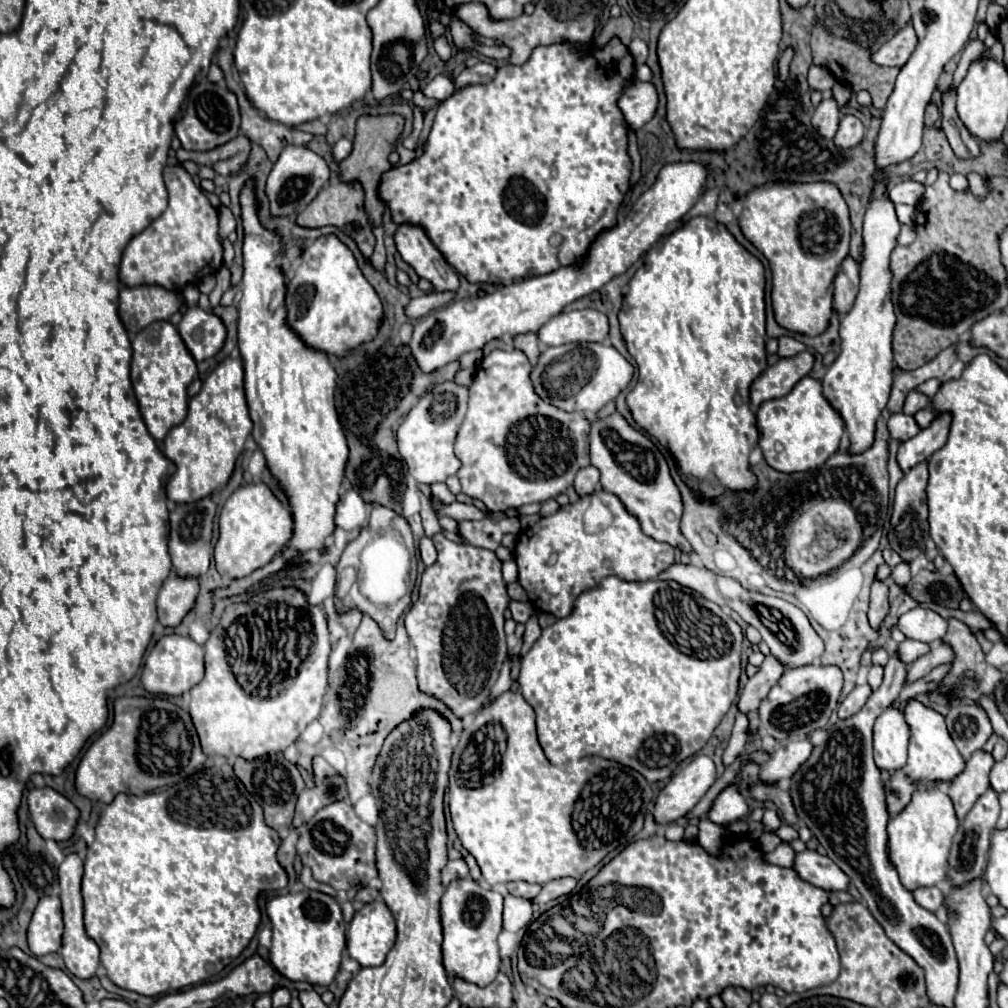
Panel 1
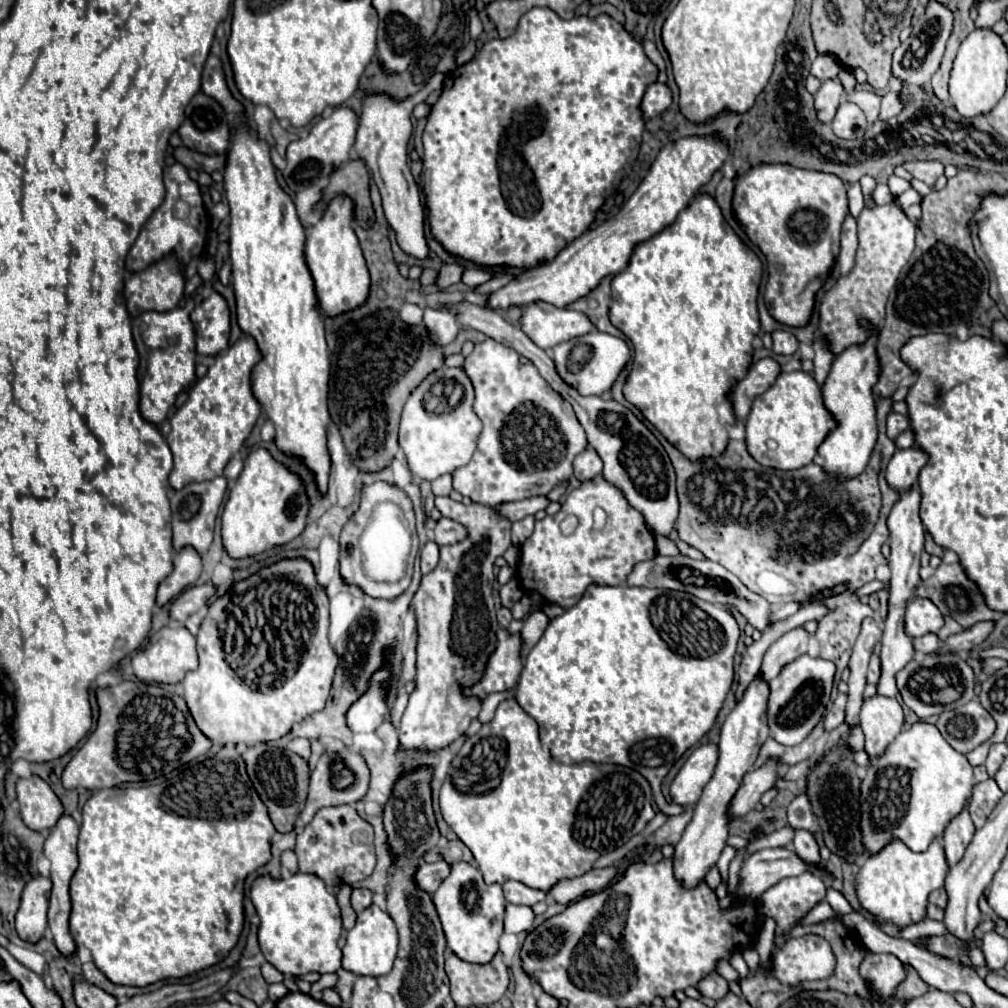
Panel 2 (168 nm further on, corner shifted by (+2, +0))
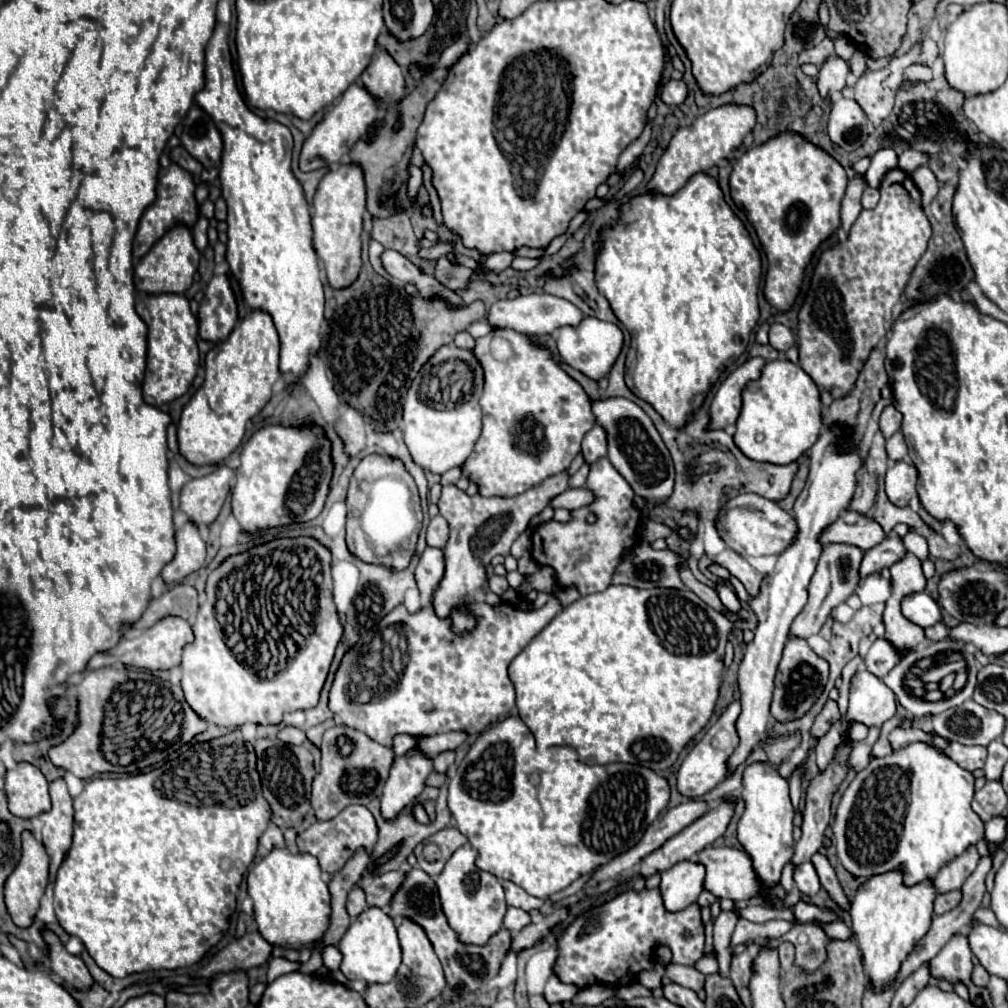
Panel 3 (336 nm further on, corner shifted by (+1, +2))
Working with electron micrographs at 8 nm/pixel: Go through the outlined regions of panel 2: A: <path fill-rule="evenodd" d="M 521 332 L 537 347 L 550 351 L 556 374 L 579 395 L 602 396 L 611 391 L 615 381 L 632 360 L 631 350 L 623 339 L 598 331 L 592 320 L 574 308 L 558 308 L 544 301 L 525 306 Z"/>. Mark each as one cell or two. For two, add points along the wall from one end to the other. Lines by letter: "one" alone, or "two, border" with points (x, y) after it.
A: two, border (596, 330), (590, 330), (580, 337), (560, 342), (549, 350)

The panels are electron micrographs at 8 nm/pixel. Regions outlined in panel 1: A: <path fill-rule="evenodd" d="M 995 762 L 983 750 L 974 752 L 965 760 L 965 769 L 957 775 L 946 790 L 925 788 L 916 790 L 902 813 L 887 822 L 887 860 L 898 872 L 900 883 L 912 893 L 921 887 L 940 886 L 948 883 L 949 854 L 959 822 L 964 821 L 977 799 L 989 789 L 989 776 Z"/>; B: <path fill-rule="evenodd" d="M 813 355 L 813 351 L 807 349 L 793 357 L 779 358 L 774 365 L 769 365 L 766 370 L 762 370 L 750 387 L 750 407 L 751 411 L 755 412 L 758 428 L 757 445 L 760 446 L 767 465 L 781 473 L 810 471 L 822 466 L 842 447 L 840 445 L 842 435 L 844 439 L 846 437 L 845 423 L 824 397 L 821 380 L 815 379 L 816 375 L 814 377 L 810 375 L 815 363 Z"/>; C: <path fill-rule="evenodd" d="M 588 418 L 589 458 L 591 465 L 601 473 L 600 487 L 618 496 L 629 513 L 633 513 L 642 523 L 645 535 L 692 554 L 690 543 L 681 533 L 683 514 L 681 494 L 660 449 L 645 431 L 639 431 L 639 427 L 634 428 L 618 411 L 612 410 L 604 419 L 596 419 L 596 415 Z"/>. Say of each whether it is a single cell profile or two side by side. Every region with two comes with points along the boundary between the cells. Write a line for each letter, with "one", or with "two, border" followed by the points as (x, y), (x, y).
A: two, border (946, 790), (947, 796), (951, 800), (954, 815), (959, 821)
B: two, border (809, 374), (806, 374), (782, 396), (764, 400), (755, 411)
C: one

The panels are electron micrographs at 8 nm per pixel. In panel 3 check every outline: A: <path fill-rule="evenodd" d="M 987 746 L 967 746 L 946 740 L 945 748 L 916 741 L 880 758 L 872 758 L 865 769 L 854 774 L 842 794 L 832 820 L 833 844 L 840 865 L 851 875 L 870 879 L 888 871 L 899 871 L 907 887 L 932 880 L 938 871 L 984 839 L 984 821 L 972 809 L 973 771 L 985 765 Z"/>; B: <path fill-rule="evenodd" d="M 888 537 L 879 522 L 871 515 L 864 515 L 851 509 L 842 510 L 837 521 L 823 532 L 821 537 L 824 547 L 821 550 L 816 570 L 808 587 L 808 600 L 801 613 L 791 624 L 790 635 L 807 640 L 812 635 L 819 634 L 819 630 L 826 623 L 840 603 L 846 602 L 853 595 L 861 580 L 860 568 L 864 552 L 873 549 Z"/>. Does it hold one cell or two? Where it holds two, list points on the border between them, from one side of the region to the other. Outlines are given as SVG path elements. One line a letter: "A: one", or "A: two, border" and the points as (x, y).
A: two, border (940, 747), (939, 749), (945, 755), (972, 774)
B: two, border (824, 544), (829, 542), (847, 542), (856, 545), (863, 552)

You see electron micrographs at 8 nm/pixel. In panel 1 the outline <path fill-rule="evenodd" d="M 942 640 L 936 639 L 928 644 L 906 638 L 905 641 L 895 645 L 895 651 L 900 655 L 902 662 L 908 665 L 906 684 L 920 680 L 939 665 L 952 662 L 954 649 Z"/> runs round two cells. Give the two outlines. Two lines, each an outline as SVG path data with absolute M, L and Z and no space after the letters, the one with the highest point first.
M908 638L895 645L895 651L900 655L902 662L907 663L907 665L911 664L913 661L917 661L922 655L928 653L930 648L928 643Z
M940 638L929 643L930 651L907 666L906 684L912 684L918 679L920 680L920 678L928 675L930 671L939 665L952 662L954 659L954 649L942 640Z

